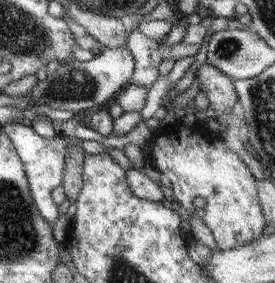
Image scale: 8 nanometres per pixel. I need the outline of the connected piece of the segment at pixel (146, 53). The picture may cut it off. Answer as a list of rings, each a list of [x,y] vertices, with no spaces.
[[[138,28],[129,34],[126,46],[135,61],[131,84],[143,86],[148,91],[157,82],[159,66],[163,60],[158,51],[161,45],[161,41],[147,38]]]

